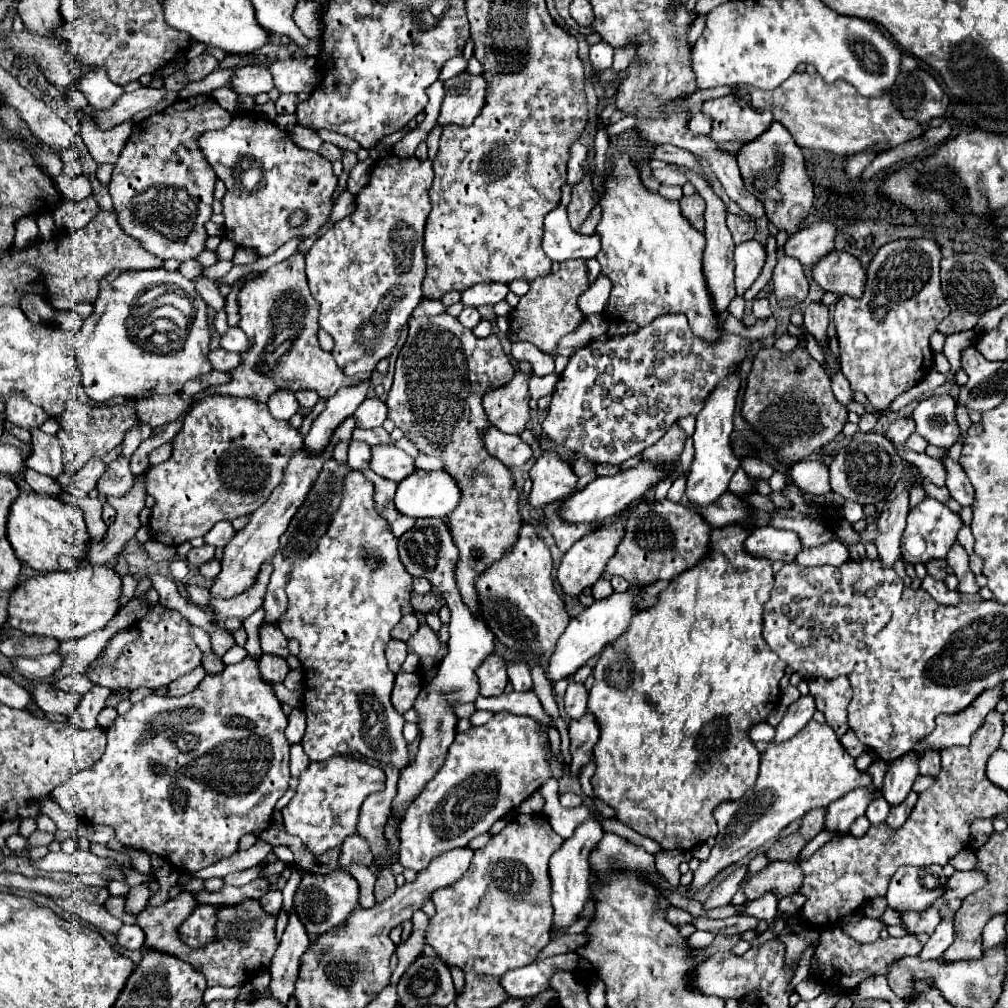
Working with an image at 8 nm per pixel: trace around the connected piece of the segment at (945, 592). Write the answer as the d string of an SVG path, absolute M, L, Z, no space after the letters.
M926 576L920 584L922 590L926 590L934 600L942 602L942 604L954 604L954 602L960 602L960 596L958 592L952 592L946 588L946 584L942 580L934 580L932 576Z

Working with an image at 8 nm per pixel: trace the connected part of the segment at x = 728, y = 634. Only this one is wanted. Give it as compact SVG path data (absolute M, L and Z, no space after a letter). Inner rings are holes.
M748 506L748 508L752 514L750 522L730 524L724 528L712 528L710 552L702 558L702 562L698 562L690 570L678 574L674 580L670 580L668 588L658 594L658 602L652 608L638 610L634 614L634 618L630 620L630 626L626 628L626 632L602 650L602 654L594 666L594 686L588 694L588 710L596 716L598 726L600 726L600 738L594 746L594 762L596 762L596 774L592 776L594 794L618 812L620 822L624 822L626 826L630 826L638 834L652 838L664 850L676 850L676 848L678 850L692 850L694 846L706 842L710 836L718 834L718 828L716 828L716 822L712 816L714 806L718 806L724 800L742 798L742 794L748 788L752 788L758 778L760 752L754 746L754 742L748 738L748 730L756 722L764 722L768 718L768 714L772 712L772 708L780 702L780 686L778 684L784 676L786 664L780 658L776 658L776 654L766 646L766 642L760 634L762 632L762 606L770 598L770 590L774 586L772 562L766 558L760 560L756 556L750 556L744 550L744 540L748 538L748 534L754 528L766 526L770 522L770 512L756 510L752 506ZM658 818L664 820L664 824L666 824L664 830L658 828L658 824L656 824Z

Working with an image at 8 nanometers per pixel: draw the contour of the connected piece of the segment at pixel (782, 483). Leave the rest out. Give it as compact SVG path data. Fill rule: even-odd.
M776 471L766 482L771 487L772 491L783 491L786 488L786 480L788 474Z

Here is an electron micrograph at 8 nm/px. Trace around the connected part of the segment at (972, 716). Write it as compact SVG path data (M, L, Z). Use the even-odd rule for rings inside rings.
M996 686L994 690L986 690L986 694L980 694L966 710L950 716L938 716L936 718L936 728L926 734L914 748L912 752L922 758L926 750L942 752L952 746L968 746L970 736L982 726L986 714L994 710L998 704L1002 686Z

